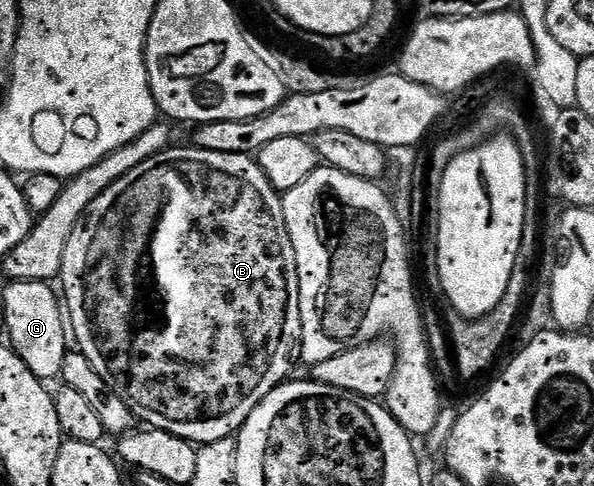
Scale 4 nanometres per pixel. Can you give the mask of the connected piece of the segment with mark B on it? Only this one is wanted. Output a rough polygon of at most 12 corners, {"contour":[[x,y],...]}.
{"contour":[[248,153],[95,198],[59,285],[138,422],[233,437],[292,374],[299,275]]}

